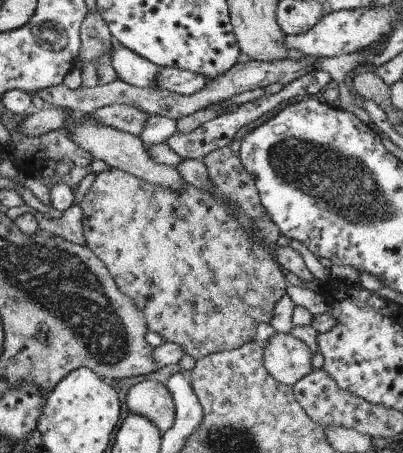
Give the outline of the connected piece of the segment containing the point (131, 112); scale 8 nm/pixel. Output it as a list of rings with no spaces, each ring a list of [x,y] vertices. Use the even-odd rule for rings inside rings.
[[[114,104],[95,110],[92,113],[92,118],[102,122],[104,126],[112,126],[116,130],[139,137],[150,116],[136,106]]]

